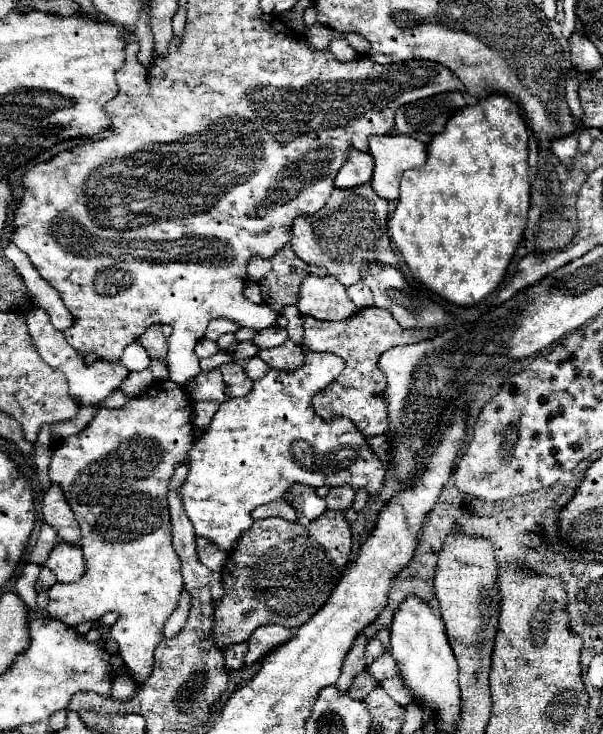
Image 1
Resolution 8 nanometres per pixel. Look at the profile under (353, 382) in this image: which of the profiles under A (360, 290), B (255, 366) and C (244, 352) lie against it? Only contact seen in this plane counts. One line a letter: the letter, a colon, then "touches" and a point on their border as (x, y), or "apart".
A: touches (365, 307)
B: apart
C: apart

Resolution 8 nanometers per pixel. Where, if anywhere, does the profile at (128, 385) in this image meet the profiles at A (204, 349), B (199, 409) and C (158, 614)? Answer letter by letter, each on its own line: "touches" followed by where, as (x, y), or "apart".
A: apart
B: apart
C: touches (145, 391)

